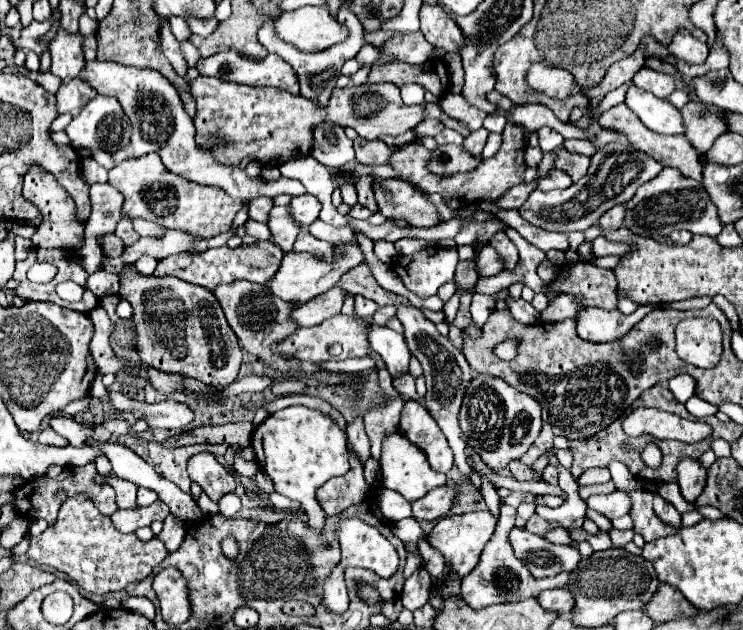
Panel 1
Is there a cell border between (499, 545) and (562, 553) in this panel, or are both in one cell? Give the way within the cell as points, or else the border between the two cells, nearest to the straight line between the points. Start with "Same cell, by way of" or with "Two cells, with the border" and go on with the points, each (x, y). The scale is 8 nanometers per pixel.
Two cells, with the border (515, 527), (509, 534), (510, 545), (513, 547), (514, 555), (521, 560), (535, 578), (553, 577), (561, 572), (568, 573)

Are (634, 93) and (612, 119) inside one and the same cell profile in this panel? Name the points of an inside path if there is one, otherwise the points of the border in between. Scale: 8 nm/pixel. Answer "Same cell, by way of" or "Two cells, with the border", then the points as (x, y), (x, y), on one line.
Two cells, with the border (624, 103), (649, 130), (657, 134), (684, 135)

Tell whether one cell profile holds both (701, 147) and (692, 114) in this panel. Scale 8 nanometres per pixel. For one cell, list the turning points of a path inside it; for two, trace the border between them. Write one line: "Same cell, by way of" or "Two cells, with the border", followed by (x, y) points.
Same cell, by way of (698, 131)

